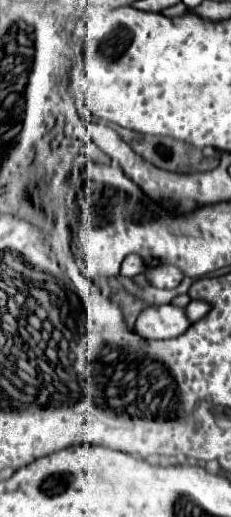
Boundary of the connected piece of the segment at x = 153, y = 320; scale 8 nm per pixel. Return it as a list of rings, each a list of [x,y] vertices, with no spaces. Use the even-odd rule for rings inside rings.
[[[165,304],[143,310],[135,322],[135,332],[147,340],[165,340],[185,334],[191,326],[185,308]]]

